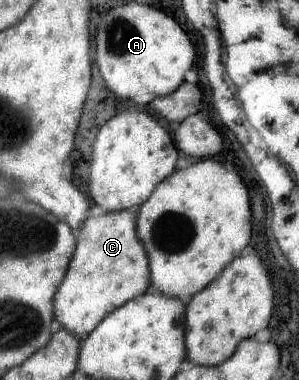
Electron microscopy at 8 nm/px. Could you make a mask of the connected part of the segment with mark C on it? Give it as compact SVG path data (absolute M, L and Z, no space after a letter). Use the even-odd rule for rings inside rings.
M123 210L83 220L71 265L67 267L63 285L59 285L59 293L55 293L53 301L56 326L65 328L79 341L83 341L107 314L137 295L143 295L149 287L147 255L135 235L136 217L136 210Z

